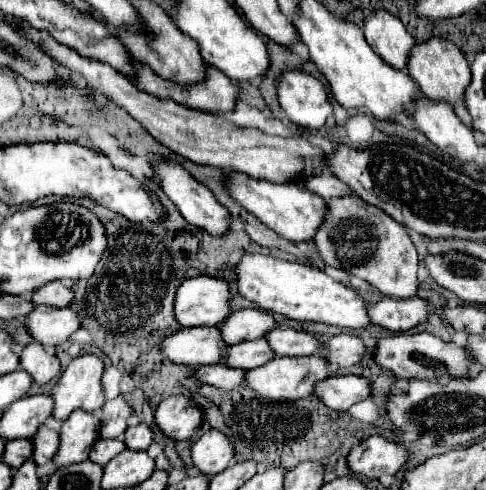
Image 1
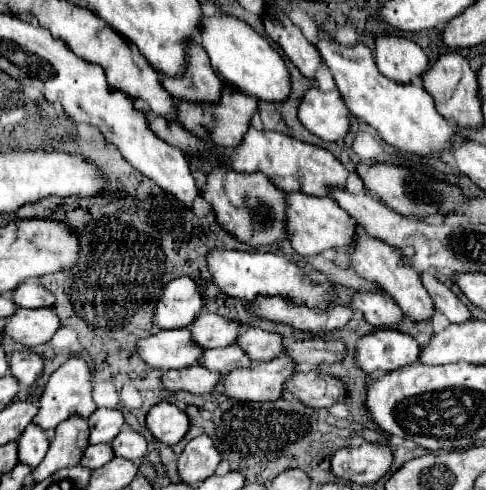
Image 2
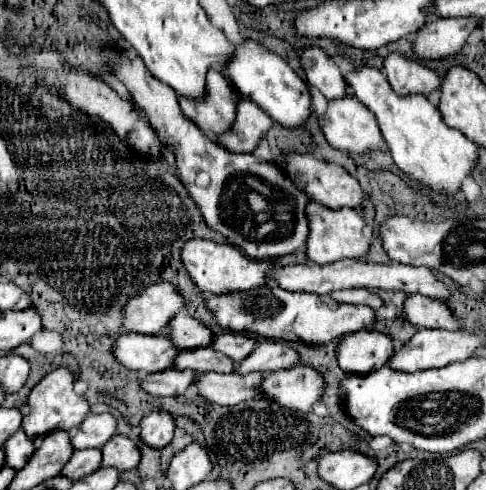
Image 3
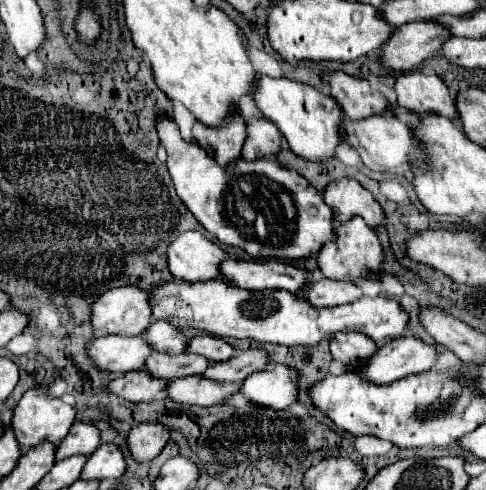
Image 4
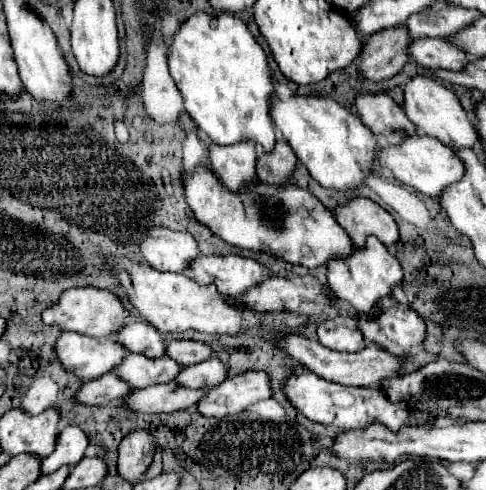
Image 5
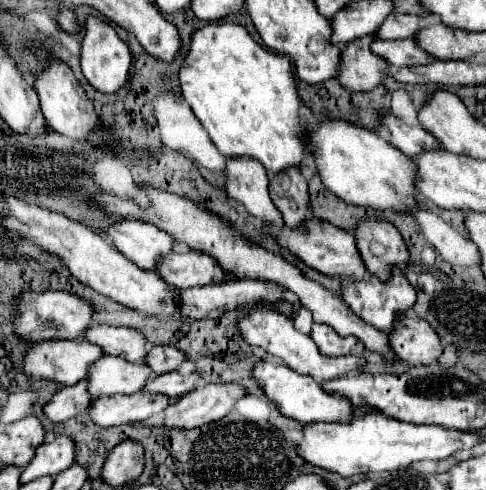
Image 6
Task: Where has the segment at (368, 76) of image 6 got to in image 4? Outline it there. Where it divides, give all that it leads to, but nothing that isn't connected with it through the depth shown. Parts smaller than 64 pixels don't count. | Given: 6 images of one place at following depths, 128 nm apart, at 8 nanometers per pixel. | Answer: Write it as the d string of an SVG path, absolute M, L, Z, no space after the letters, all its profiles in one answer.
M434 20L408 22L382 48L382 64L392 72L410 72L424 60L436 56L450 36L450 28Z

